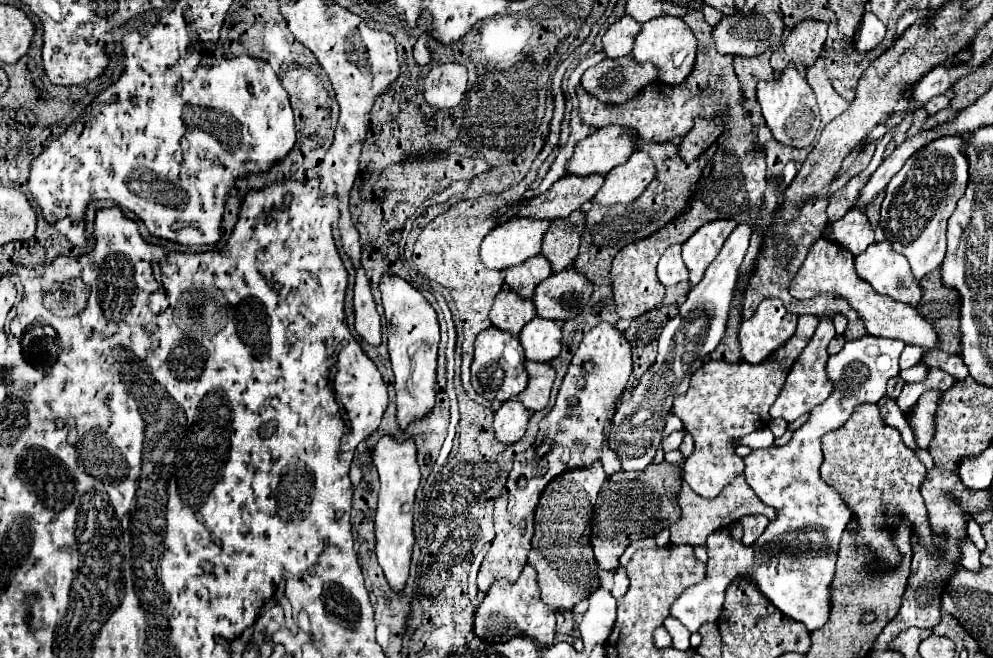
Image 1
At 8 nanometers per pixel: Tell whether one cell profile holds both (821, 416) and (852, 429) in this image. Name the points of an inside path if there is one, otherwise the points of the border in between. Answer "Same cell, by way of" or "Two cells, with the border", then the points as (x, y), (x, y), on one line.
Two cells, with the border (823, 460), (822, 437), (826, 433), (835, 431), (844, 425), (852, 416), (852, 413), (854, 413), (856, 407), (864, 403), (877, 404)

